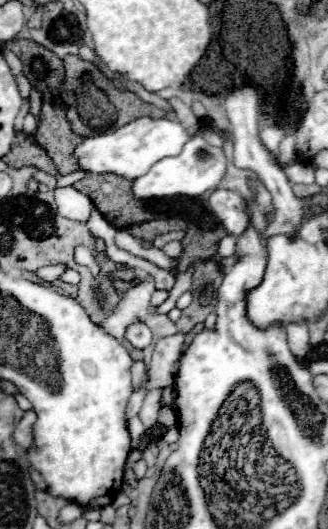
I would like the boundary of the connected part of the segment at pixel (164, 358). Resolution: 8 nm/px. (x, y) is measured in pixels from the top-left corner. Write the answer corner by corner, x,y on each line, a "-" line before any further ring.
183,334
167,336
155,344
153,358
149,364
149,378
147,378
147,390
153,388
167,388
173,386
175,374
179,370
179,360
183,354

